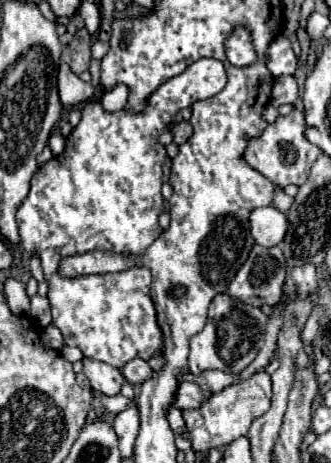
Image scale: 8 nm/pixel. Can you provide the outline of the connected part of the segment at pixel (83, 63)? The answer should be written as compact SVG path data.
M81 28L75 32L73 40L63 48L63 54L61 54L61 60L69 64L69 68L75 72L75 74L81 74L89 68L89 60L91 60L91 34Z

